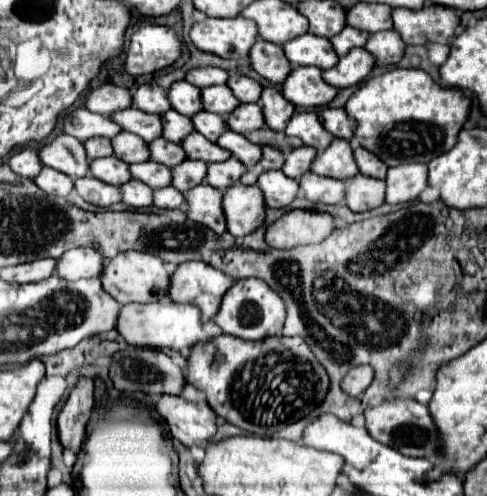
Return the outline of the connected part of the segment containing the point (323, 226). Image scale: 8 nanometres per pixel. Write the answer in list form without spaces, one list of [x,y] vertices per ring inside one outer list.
[[[294,209],[284,213],[266,231],[266,243],[274,249],[290,249],[300,245],[322,243],[336,229],[334,217],[318,211]]]

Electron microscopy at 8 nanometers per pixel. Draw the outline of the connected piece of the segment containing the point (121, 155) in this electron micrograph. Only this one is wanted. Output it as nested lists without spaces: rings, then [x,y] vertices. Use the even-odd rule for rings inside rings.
[[[122,131],[112,139],[112,147],[114,155],[126,163],[140,163],[140,161],[144,163],[146,159],[150,159],[150,151],[146,151],[148,143],[126,131]]]

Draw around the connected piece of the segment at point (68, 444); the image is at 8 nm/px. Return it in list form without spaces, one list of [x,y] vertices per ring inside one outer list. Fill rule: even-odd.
[[[80,379],[58,415],[58,441],[64,449],[78,455],[86,435],[86,423],[94,405],[94,381]]]

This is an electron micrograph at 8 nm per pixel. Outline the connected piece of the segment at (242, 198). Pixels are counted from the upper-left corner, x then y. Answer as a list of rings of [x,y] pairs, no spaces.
[[[234,185],[224,191],[222,201],[228,231],[234,237],[246,237],[264,225],[266,219],[266,203],[262,199],[262,191],[246,185]]]

